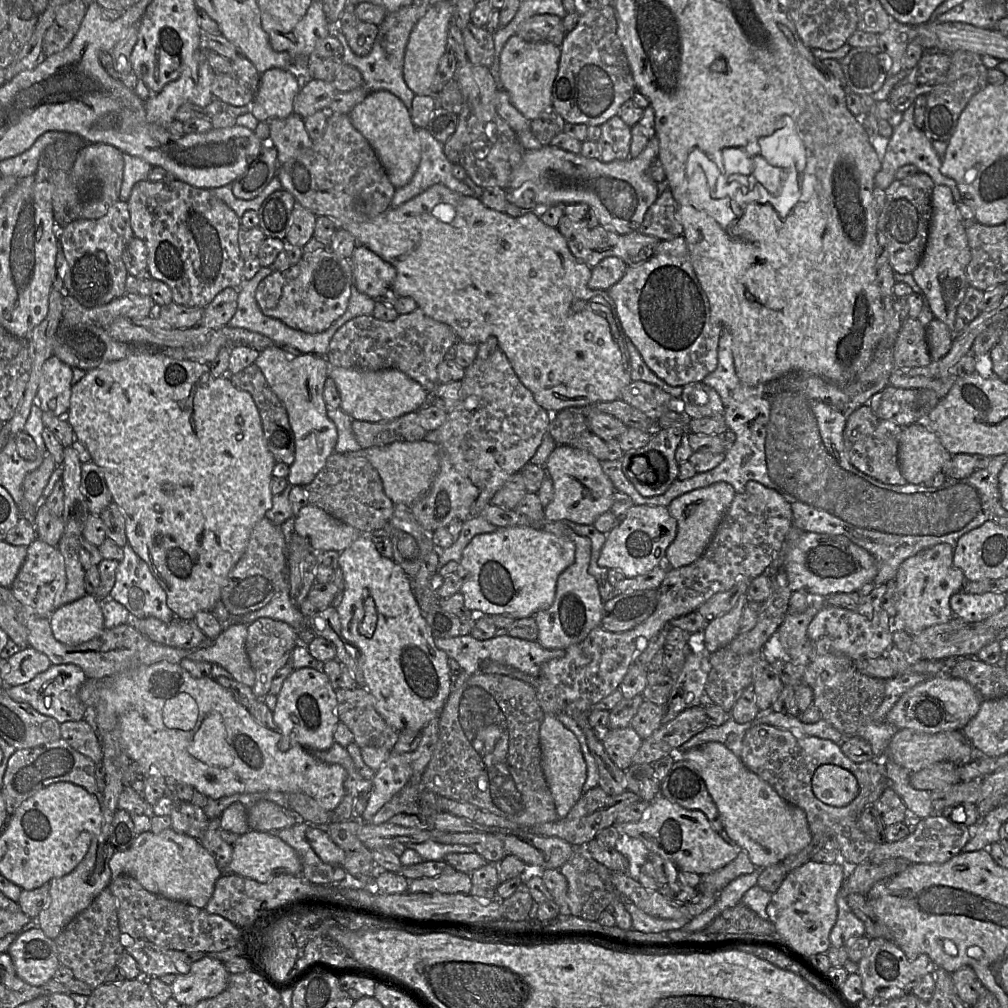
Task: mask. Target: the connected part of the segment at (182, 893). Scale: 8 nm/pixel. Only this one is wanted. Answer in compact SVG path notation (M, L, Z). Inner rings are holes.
M168 828L161 833L154 834L151 831L138 834L133 844L125 851L115 851L109 861L111 878L127 874L136 879L144 889L166 899L186 903L203 909L212 897L217 879L221 876L215 859L200 844L200 842L188 835L177 833Z

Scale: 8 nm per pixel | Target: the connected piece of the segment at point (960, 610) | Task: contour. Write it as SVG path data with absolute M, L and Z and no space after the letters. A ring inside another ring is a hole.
M962 591L950 598L950 608L955 617L966 623L978 623L1005 607L1005 594L966 594Z

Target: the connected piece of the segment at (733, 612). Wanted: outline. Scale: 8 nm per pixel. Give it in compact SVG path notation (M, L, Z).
M747 592L743 593L733 608L707 623L704 629L707 654L728 646L739 635L743 609L749 601Z

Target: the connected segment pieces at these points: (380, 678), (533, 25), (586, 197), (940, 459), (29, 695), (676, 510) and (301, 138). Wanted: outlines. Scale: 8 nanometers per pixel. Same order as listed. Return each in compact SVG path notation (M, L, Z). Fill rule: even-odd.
M362 534L356 539L347 549L340 553L338 565L341 568L344 576L345 587L342 594L335 601L334 605L337 608L340 622L341 632L343 637L354 644L361 656L361 670L365 680L365 687L375 699L375 709L384 719L384 721L394 730L401 732L403 730L422 731L423 728L435 717L440 715L450 693L450 668L449 658L443 650L436 647L434 637L430 627L427 624L424 613L421 611L414 593L411 589L411 580L400 567L399 564L382 556L373 541L371 534Z
M534 15L518 26L516 35L529 43L551 43L560 47L566 35L562 20L556 15Z
M654 136L637 157L604 163L600 159L588 159L550 145L541 146L538 150L525 151L522 161L510 175L507 190L533 191L539 210L553 205L587 204L596 212L600 226L620 235L630 234L639 230L648 209L658 197L657 183L649 176L649 168L657 158L658 150L659 140Z
M923 423L903 427L899 438L898 461L907 483L920 485L952 459L938 436Z
M51 664L28 683L8 687L7 693L14 701L31 705L39 713L55 718L59 724L80 721L89 716L89 707L80 699L80 689L87 679L84 671L75 664Z
M720 481L682 494L671 501L667 508L678 523L678 530L666 550L665 564L668 568L689 565L703 554L735 495L736 491L731 484Z
M292 113L287 118L273 118L269 121L271 144L277 149L277 160L283 164L305 153L312 144L304 120Z

